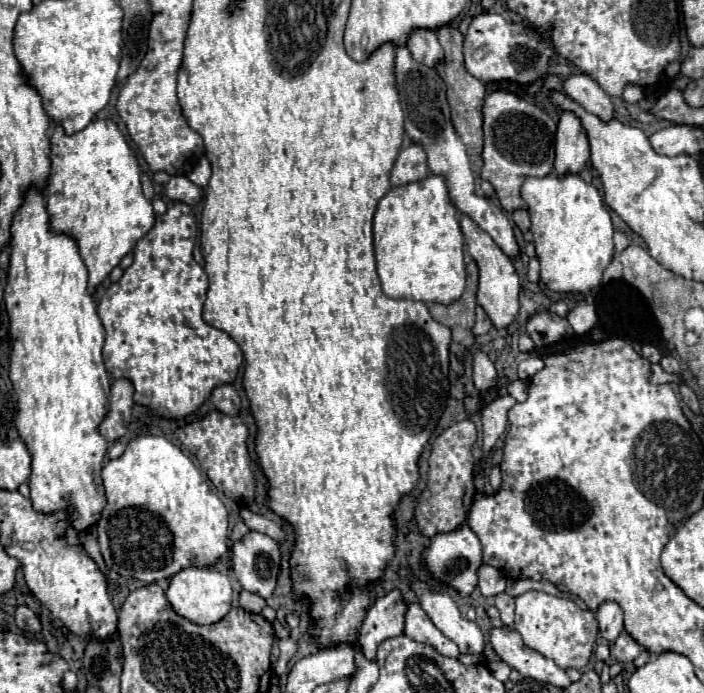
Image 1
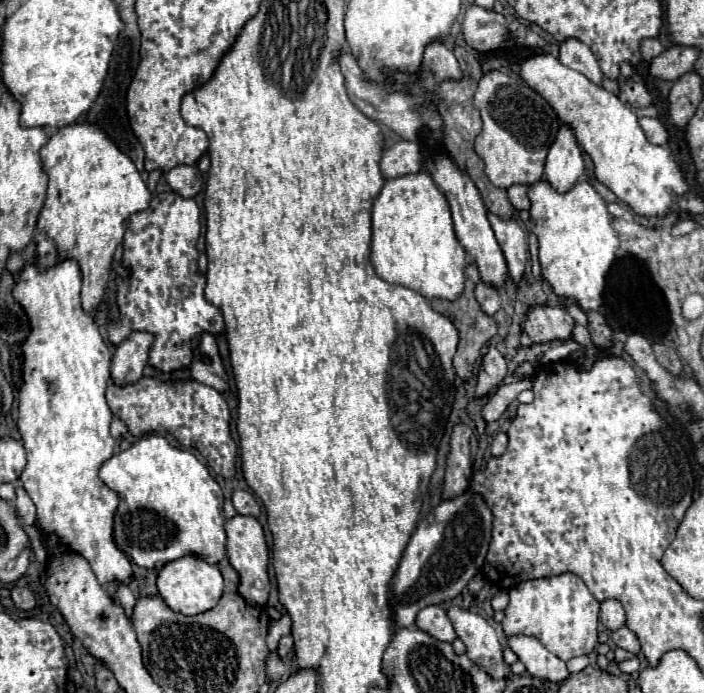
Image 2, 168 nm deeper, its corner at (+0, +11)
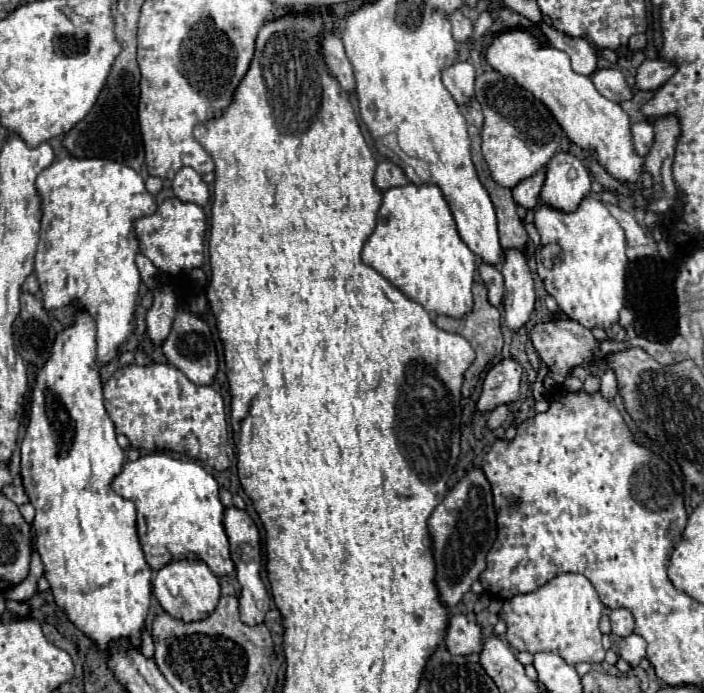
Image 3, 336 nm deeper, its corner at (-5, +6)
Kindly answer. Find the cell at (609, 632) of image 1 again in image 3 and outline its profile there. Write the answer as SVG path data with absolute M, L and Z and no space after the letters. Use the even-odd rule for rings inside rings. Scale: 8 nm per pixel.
M618 608L610 612L612 632L618 636L630 636L634 632L634 616L626 608Z

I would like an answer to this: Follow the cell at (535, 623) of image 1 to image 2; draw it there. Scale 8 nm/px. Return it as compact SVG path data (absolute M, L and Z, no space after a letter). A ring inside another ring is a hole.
M561 573L523 581L509 591L509 605L505 609L503 631L507 637L529 635L535 637L555 653L559 659L569 661L577 655L589 655L597 645L599 601L589 593L587 585L575 573Z

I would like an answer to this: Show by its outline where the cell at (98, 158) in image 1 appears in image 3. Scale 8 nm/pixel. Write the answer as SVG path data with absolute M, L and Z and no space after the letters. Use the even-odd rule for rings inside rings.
M74 156L56 160L46 170L42 170L36 180L36 188L42 196L44 216L34 272L44 296L44 308L50 310L64 326L72 322L72 314L78 306L84 308L96 320L98 364L106 364L116 356L118 346L124 344L134 330L134 308L140 288L140 274L134 264L138 240L132 228L132 220L152 214L156 210L154 196L146 190L140 174L124 164L102 158ZM74 300L78 300L76 306L72 306Z

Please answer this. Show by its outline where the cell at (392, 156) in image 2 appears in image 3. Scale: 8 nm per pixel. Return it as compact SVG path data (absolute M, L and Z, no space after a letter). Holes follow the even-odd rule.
M384 160L384 162L380 162L378 168L376 168L374 182L376 182L376 186L384 192L384 190L394 188L394 186L404 186L404 184L408 184L410 180L406 178L404 170L402 170L398 164L394 164L394 162L390 162L390 160Z

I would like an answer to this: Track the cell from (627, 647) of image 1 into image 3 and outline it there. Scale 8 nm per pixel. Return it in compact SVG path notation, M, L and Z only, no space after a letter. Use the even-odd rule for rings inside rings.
M630 634L620 640L618 656L624 658L630 666L638 666L640 660L646 656L646 640L638 634Z

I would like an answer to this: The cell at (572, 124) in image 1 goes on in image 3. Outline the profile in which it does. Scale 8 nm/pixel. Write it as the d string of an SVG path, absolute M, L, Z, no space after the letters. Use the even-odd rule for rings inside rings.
M558 152L546 166L546 182L540 192L542 202L558 206L558 210L574 210L590 192L590 172L570 152Z

